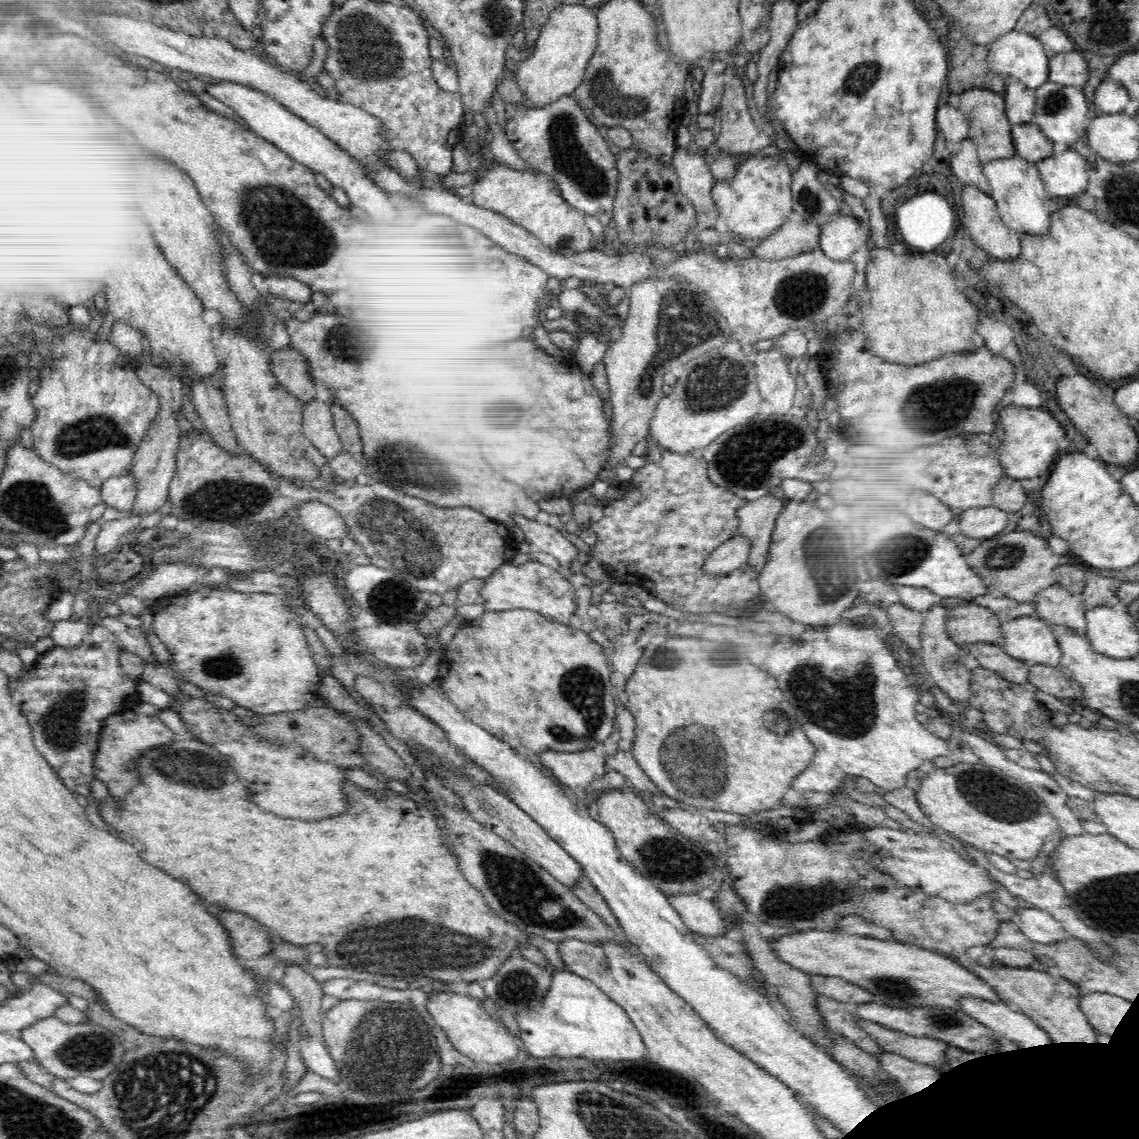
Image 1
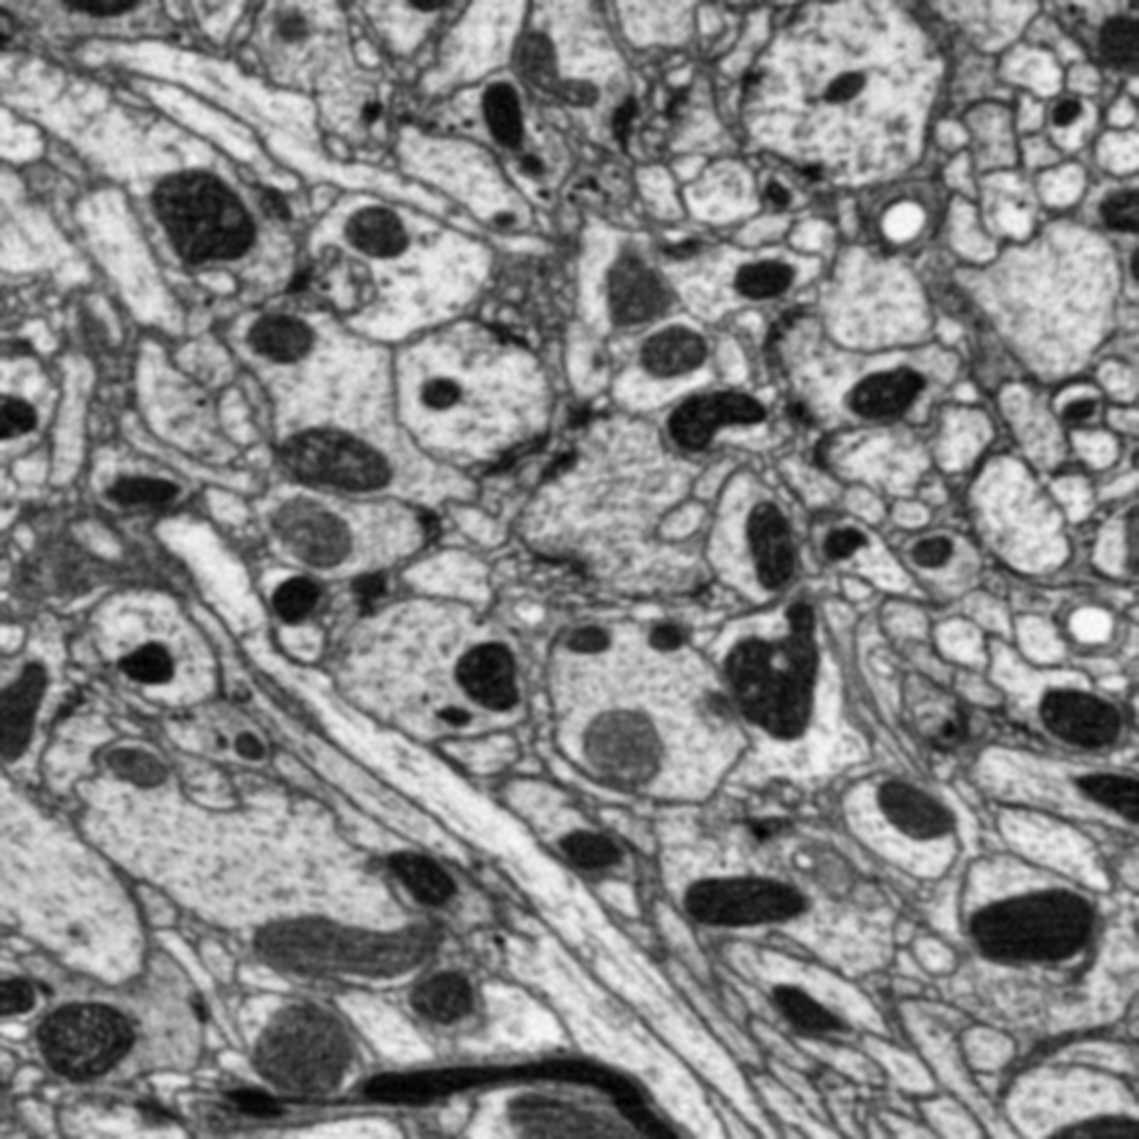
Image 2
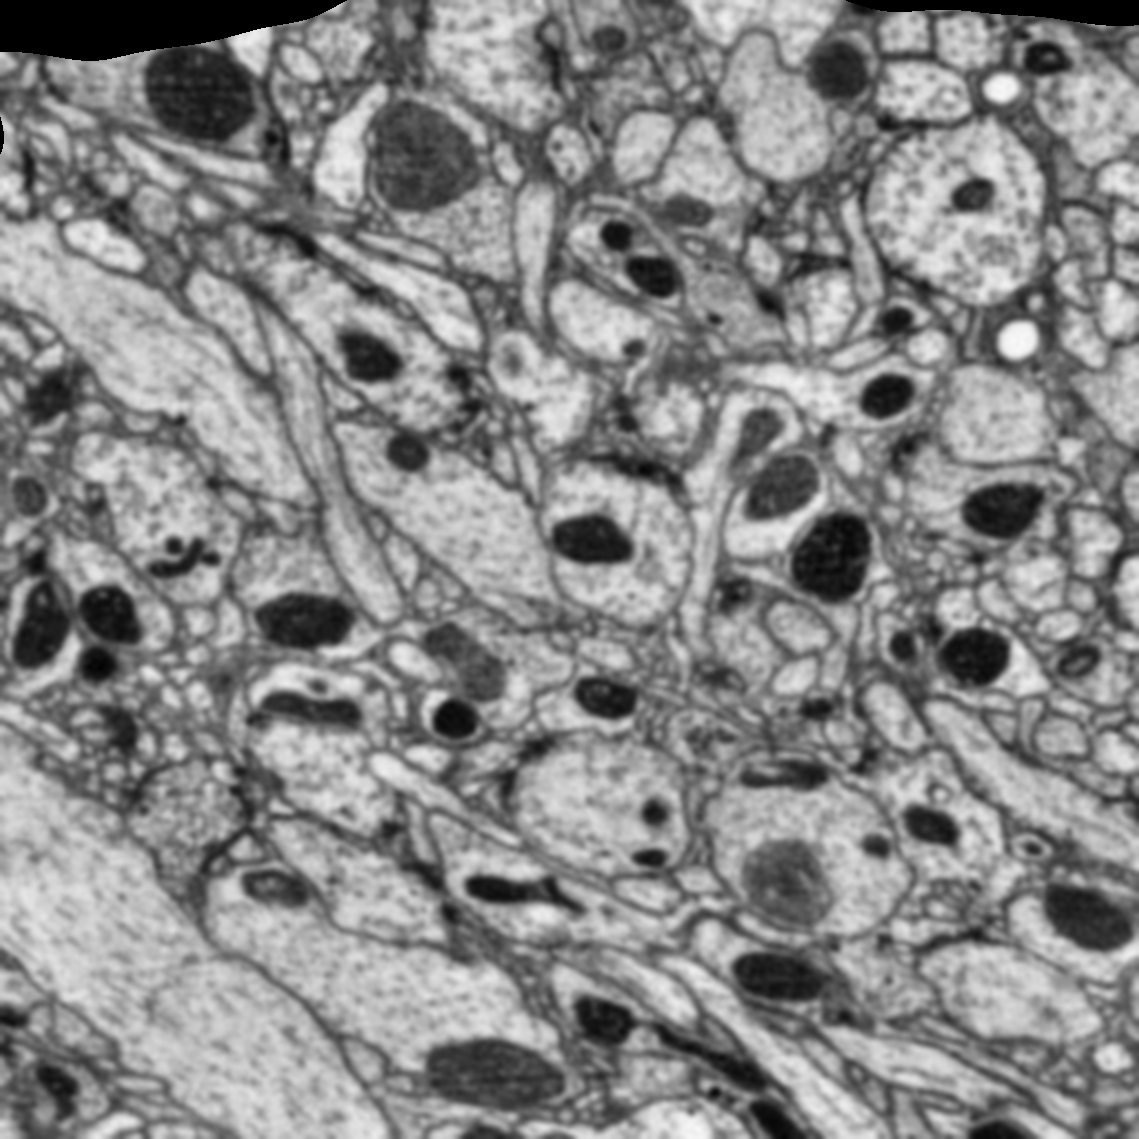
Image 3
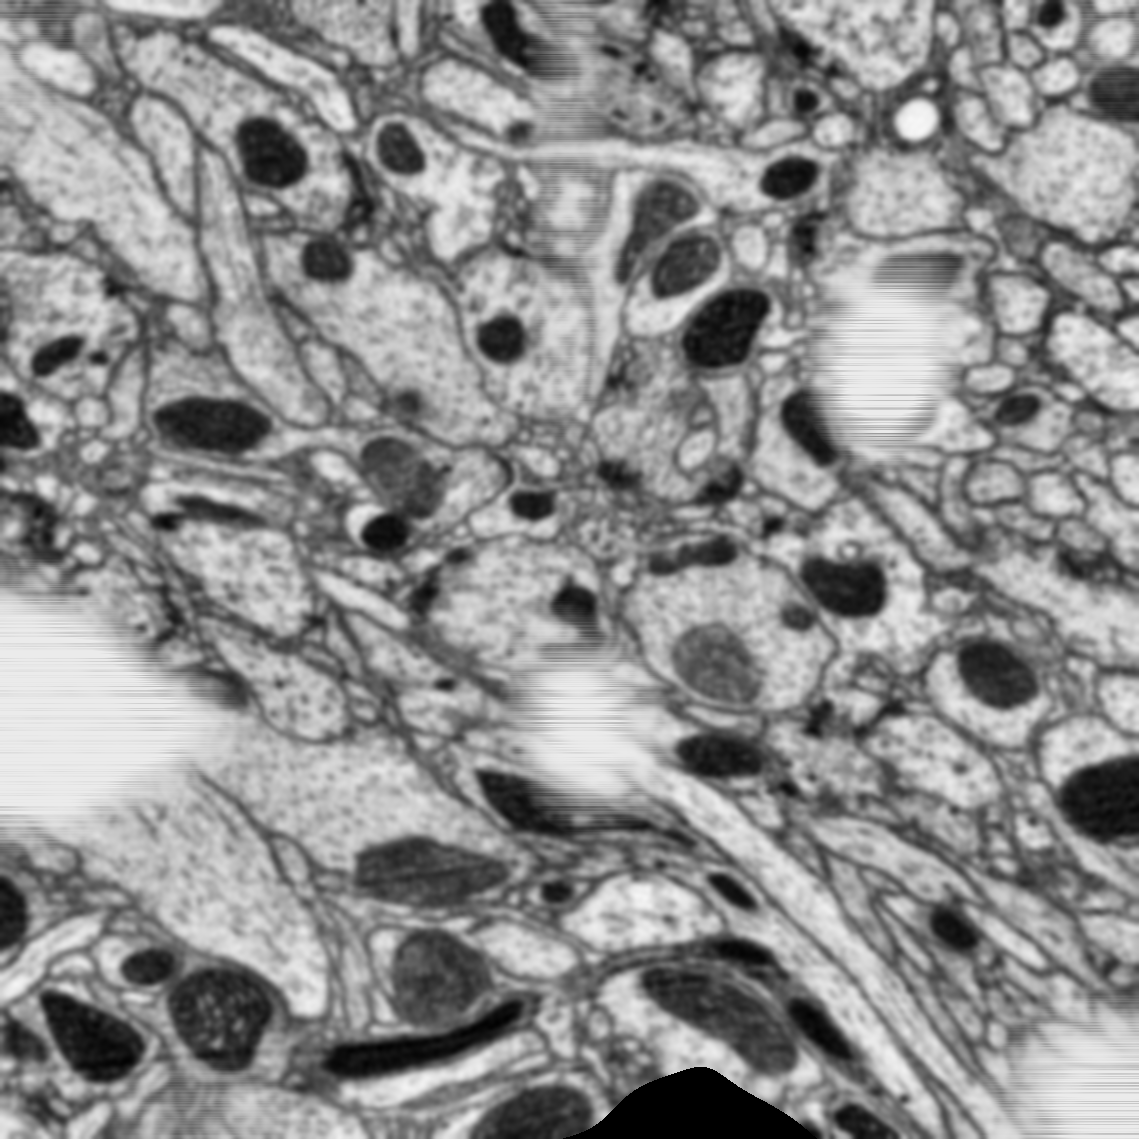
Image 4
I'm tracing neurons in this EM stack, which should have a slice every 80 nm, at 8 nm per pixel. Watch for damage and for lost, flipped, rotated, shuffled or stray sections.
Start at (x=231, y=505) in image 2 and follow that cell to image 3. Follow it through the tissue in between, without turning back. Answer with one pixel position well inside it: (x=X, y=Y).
(x=408, y=658)

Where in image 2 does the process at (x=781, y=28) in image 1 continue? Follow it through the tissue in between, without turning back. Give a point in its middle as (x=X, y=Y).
(x=755, y=34)

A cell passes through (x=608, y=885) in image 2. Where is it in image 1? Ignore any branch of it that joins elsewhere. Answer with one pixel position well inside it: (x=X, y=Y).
(x=700, y=916)

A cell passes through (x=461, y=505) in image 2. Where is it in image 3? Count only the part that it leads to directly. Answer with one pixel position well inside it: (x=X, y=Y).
(x=617, y=656)

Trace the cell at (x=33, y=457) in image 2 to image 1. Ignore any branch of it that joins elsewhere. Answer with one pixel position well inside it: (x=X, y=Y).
(x=120, y=492)

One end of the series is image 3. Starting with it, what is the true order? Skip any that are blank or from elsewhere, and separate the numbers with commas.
3, 4, 1, 2

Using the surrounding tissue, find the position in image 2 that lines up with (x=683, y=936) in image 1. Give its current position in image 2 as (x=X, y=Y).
(x=614, y=931)

